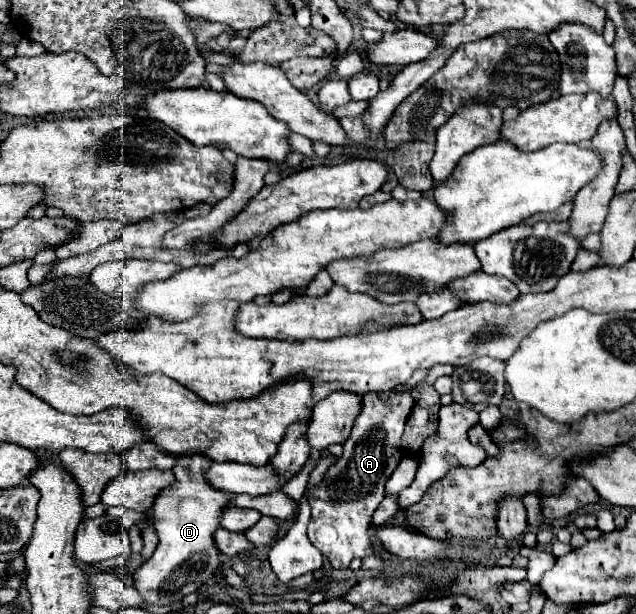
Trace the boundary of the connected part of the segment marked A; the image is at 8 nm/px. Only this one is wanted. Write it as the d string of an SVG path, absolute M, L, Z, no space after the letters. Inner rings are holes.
M409 390L367 392L361 396L361 412L355 420L349 440L343 444L343 456L329 466L321 484L307 490L311 504L311 522L307 536L337 570L347 570L353 558L373 554L369 528L375 508L385 496L385 482L403 458L401 436L411 414L415 398Z

